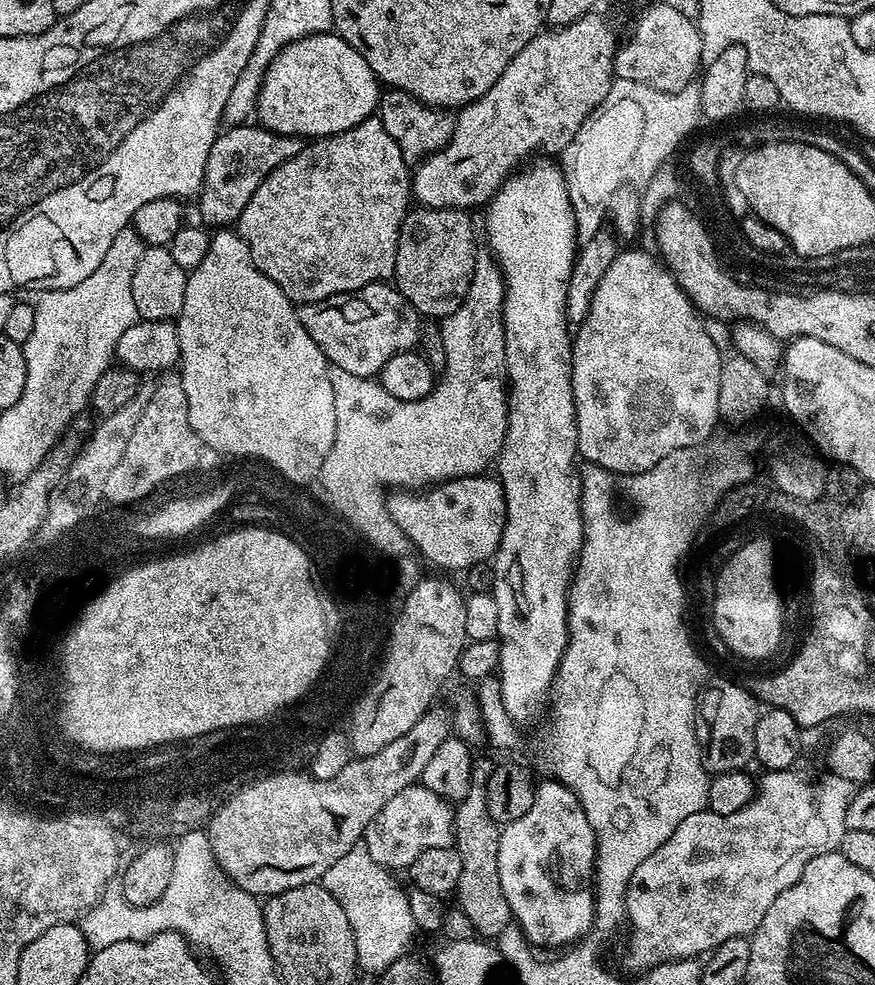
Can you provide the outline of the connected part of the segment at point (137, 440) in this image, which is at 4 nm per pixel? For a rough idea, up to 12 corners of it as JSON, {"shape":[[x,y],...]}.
{"shape":[[164,374],[102,496],[141,502],[202,448],[179,375]]}

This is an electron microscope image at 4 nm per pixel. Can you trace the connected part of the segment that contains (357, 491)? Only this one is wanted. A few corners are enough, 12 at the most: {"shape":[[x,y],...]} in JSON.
{"shape":[[476,250],[426,398],[329,367],[329,501],[396,542],[379,484],[479,476],[508,429],[504,277]]}

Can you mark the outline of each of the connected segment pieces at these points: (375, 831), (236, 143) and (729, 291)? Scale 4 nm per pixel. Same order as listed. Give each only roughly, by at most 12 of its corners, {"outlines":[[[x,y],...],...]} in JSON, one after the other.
{"outlines":[[[419,782],[364,831],[370,858],[406,870],[453,847],[453,805]],[[251,123],[228,126],[206,158],[200,216],[239,221],[254,190],[304,149]],[[684,208],[655,215],[664,267],[716,320],[766,320],[764,292],[736,288]]]}

